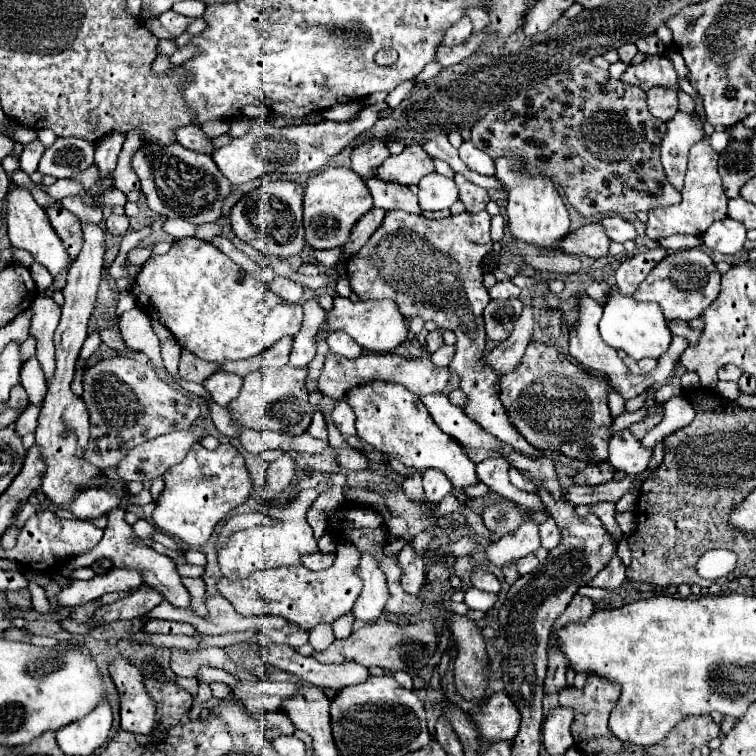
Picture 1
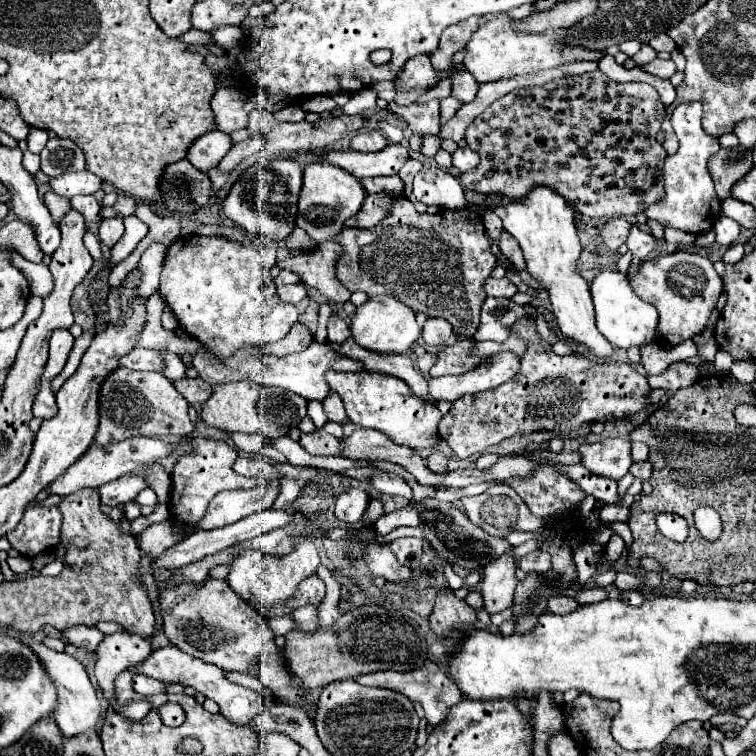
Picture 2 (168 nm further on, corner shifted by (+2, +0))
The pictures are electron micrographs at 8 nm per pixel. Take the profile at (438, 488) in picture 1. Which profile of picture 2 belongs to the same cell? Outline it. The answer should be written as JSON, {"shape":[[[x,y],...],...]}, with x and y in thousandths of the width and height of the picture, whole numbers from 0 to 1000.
{"shape":[[[571,595],[563,608],[566,608],[566,619],[571,624],[590,624],[590,619],[593,619],[593,606],[587,603],[585,595]]]}

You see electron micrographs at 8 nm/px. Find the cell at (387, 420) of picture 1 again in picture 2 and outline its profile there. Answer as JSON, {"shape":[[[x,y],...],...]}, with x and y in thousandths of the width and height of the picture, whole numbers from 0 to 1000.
{"shape":[[[431,492],[431,508],[437,511],[439,519],[444,519],[455,537],[460,556],[471,563],[484,563],[484,566],[497,566],[508,574],[513,574],[524,587],[534,587],[545,595],[571,595],[579,585],[579,558],[585,553],[582,542],[561,529],[548,524],[542,511],[521,500],[516,495],[503,495],[503,492]]]}

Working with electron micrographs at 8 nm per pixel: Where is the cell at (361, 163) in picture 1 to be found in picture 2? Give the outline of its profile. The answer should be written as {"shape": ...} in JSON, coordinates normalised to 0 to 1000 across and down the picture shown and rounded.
{"shape":[[[481,172],[466,180],[463,196],[471,201],[500,201],[513,193],[513,185],[500,172]]]}

